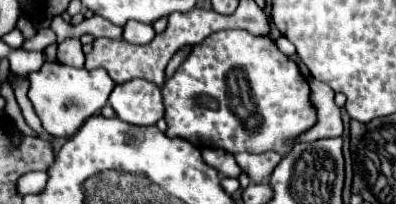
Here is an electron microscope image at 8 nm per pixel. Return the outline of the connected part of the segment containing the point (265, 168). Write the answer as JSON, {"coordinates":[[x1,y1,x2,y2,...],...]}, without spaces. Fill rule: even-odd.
{"coordinates":[[264,152,264,154,238,154,236,162,240,164,240,168,248,174,248,178,252,182,268,182,270,172,274,172,274,168,278,166,278,162,282,160,280,154,276,152]]}

